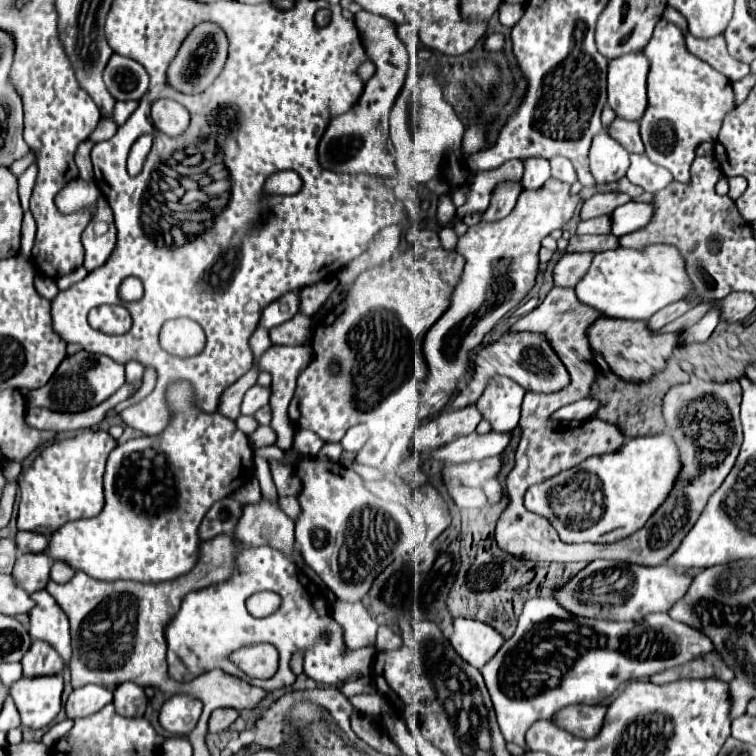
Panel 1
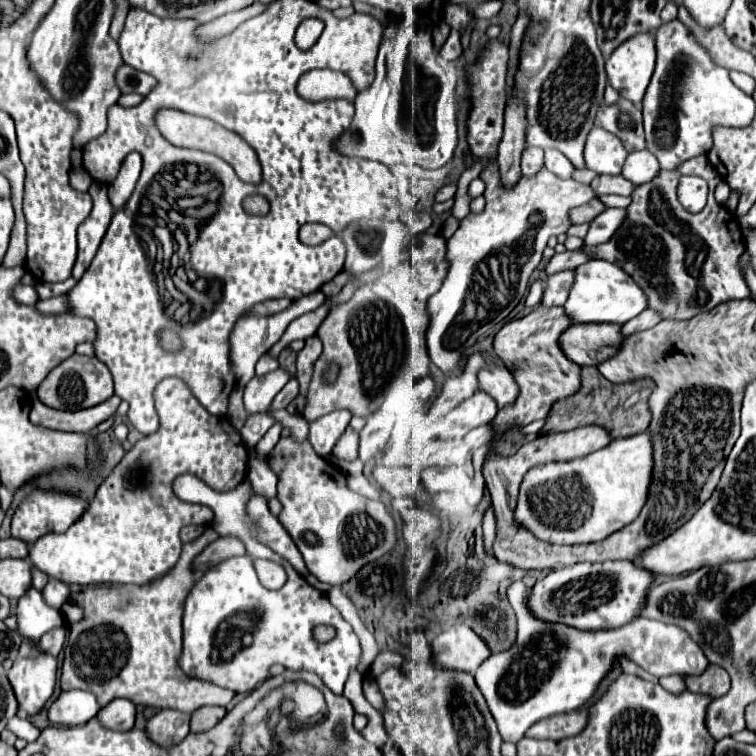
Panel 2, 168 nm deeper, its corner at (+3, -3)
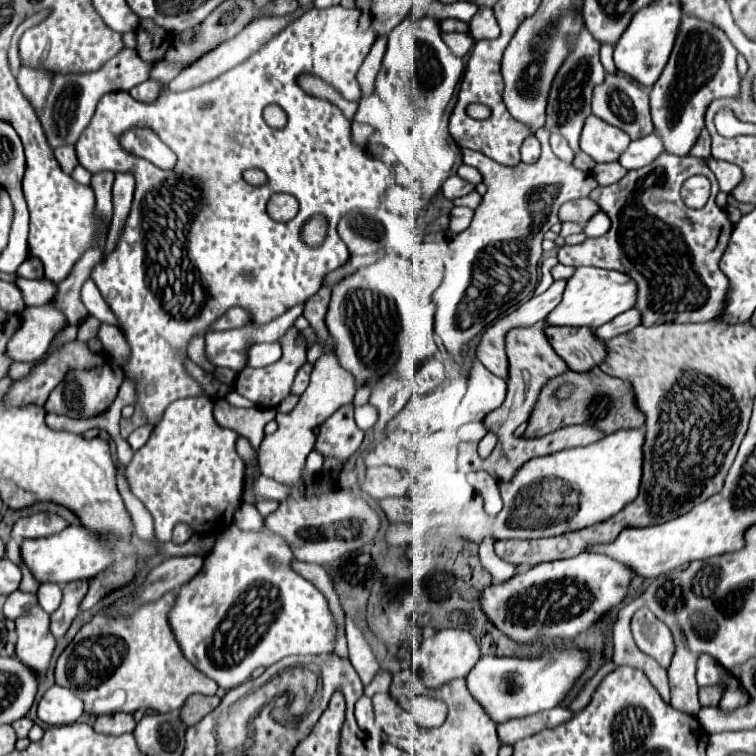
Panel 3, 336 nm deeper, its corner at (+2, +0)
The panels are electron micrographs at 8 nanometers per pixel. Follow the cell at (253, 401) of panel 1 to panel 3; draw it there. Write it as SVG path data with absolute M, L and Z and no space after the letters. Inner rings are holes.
M291 328L283 340L281 340L281 346L283 346L283 356L279 362L271 364L271 366L265 366L265 368L245 368L243 372L237 374L237 382L235 382L235 390L249 398L255 406L259 408L275 408L279 406L279 402L283 398L289 396L289 390L291 390L291 384L293 384L293 378L297 374L297 370L305 364L307 356L305 356L305 340L301 338L301 334L297 332L297 328Z

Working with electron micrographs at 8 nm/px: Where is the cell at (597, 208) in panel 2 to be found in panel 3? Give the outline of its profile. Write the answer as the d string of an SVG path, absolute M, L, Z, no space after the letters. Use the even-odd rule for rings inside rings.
M583 198L583 200L573 200L573 202L565 202L559 208L559 218L561 222L577 222L577 224L587 224L587 220L599 210L599 204L593 202L591 198Z

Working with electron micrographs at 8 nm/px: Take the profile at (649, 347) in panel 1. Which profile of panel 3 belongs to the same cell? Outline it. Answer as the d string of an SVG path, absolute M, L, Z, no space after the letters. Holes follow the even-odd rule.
M547 326L545 334L547 334L553 350L575 372L587 372L593 366L599 366L607 356L605 344L601 340L597 340L595 332L587 326L583 326L583 328Z

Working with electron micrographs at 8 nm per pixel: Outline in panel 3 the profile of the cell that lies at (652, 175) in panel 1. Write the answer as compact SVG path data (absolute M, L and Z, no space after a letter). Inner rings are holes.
M649 134L645 138L633 140L629 148L621 154L619 164L627 170L639 170L643 166L649 166L659 154L663 152L663 144L657 134Z

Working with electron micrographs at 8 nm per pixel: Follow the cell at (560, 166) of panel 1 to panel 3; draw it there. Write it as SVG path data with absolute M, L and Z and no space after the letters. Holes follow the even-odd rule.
M551 134L551 148L553 148L555 156L561 158L563 162L573 162L575 154L573 154L573 150L569 148L567 140L563 140L563 136L559 136L559 134Z

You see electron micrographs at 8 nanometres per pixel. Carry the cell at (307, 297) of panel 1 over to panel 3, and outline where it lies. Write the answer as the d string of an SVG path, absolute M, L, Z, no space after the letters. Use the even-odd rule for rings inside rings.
M231 308L231 310L227 310L213 326L211 326L211 330L229 330L229 328L241 328L241 326L245 326L247 322L251 322L253 318L251 318L251 314L247 312L247 310L243 310L243 308Z

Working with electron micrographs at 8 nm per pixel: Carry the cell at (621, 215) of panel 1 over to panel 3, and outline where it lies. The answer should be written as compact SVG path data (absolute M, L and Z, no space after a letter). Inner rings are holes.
M599 210L599 212L587 222L587 226L585 226L585 234L587 234L589 238L597 238L597 236L603 236L603 234L609 230L609 226L611 226L609 218Z

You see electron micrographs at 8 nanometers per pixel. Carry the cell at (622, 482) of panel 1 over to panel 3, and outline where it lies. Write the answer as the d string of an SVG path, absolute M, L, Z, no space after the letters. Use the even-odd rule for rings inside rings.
M645 428L637 430L617 430L603 440L589 444L589 446L579 446L579 448L569 448L561 450L549 456L533 458L527 464L523 464L515 478L511 482L501 484L501 498L503 498L503 510L499 516L489 518L483 512L481 498L475 496L473 502L469 504L469 510L465 514L465 522L461 526L461 536L479 544L485 536L493 536L495 540L501 538L549 538L549 536L559 536L563 532L575 532L583 530L587 526L605 522L607 518L615 516L627 502L633 502L639 494L639 484L641 484L641 466L643 466L643 442L645 442Z

